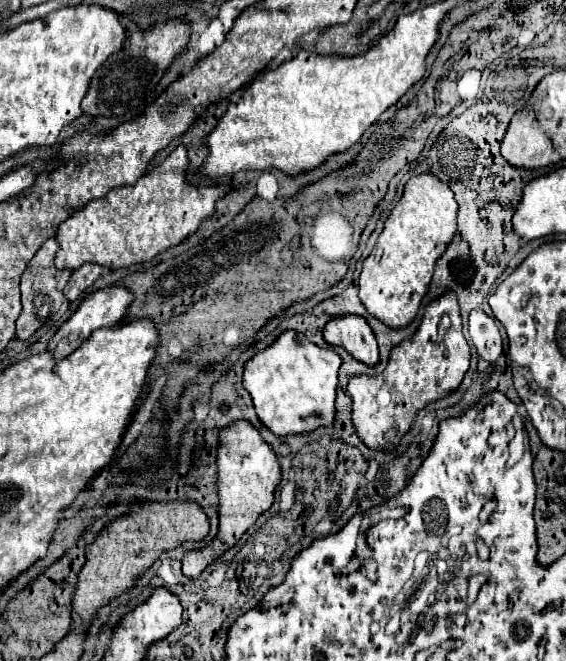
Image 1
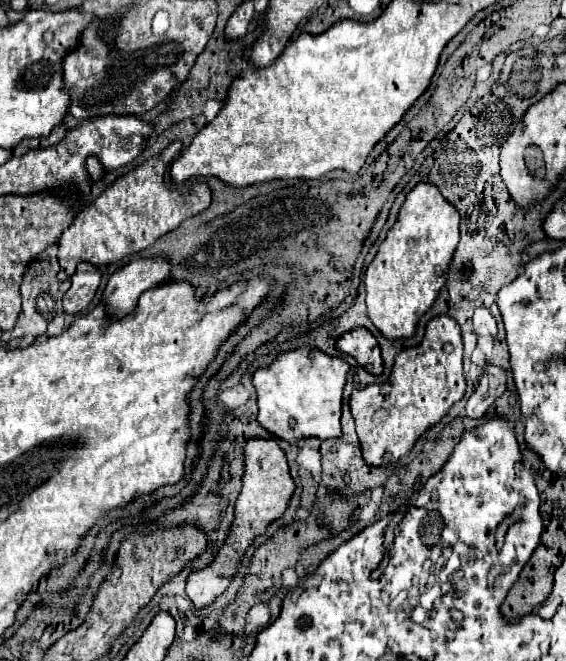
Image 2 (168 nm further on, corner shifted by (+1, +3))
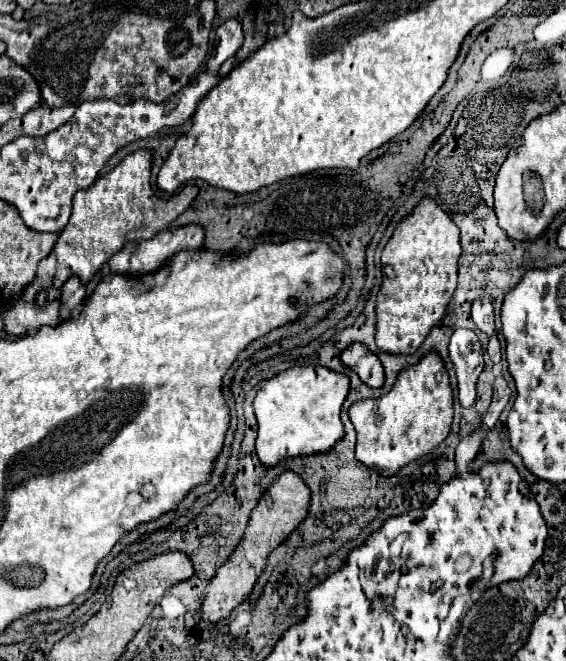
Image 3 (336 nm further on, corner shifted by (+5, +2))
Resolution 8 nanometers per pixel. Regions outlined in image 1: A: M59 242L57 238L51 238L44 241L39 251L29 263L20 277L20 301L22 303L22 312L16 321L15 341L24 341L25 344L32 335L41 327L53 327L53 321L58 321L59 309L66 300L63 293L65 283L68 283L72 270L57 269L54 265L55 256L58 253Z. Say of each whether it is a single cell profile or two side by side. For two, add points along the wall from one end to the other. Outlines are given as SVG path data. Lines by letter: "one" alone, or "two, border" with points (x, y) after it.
A: one

